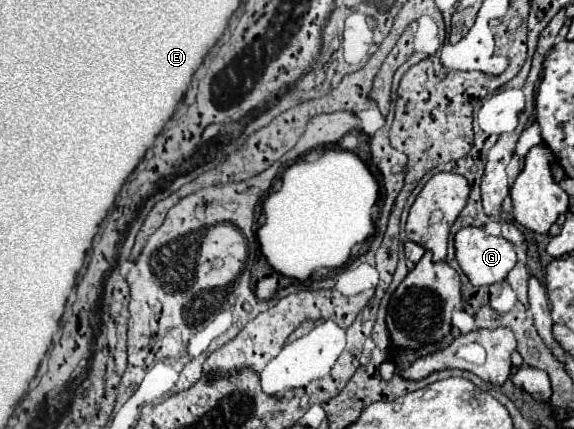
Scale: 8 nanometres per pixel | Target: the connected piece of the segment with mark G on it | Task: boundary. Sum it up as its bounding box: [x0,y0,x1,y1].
[454,226,516,286]

